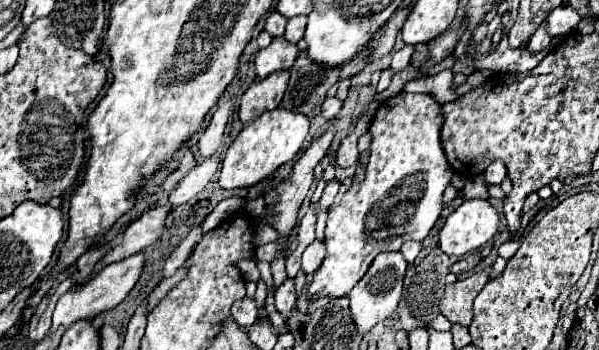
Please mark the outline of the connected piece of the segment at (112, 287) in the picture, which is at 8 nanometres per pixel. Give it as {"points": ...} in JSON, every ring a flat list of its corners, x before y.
{"points":[[143,252,133,254,133,256,129,256,129,258,121,260,121,262,105,266,103,272,99,272,89,282,85,282,83,288,69,290,67,294,63,294,59,298,59,302,57,302,55,312,53,312,53,326,51,326,51,330,57,330,59,326,69,328,71,324,75,324,77,320,83,320,83,318,91,318,93,320,97,314,105,312,105,310,113,310,115,306,119,306,129,296,129,292,135,288,135,284,139,282,141,272,143,272,143,264,145,264]]}

